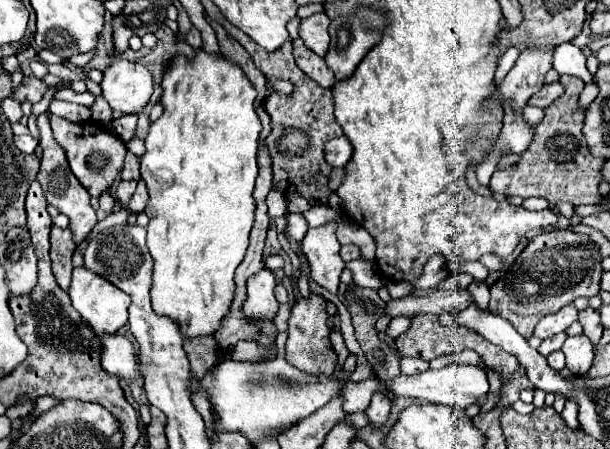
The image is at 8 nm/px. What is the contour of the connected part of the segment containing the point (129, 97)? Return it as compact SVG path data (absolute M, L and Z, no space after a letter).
M117 60L103 70L103 98L113 110L139 114L153 94L151 72L131 60Z

